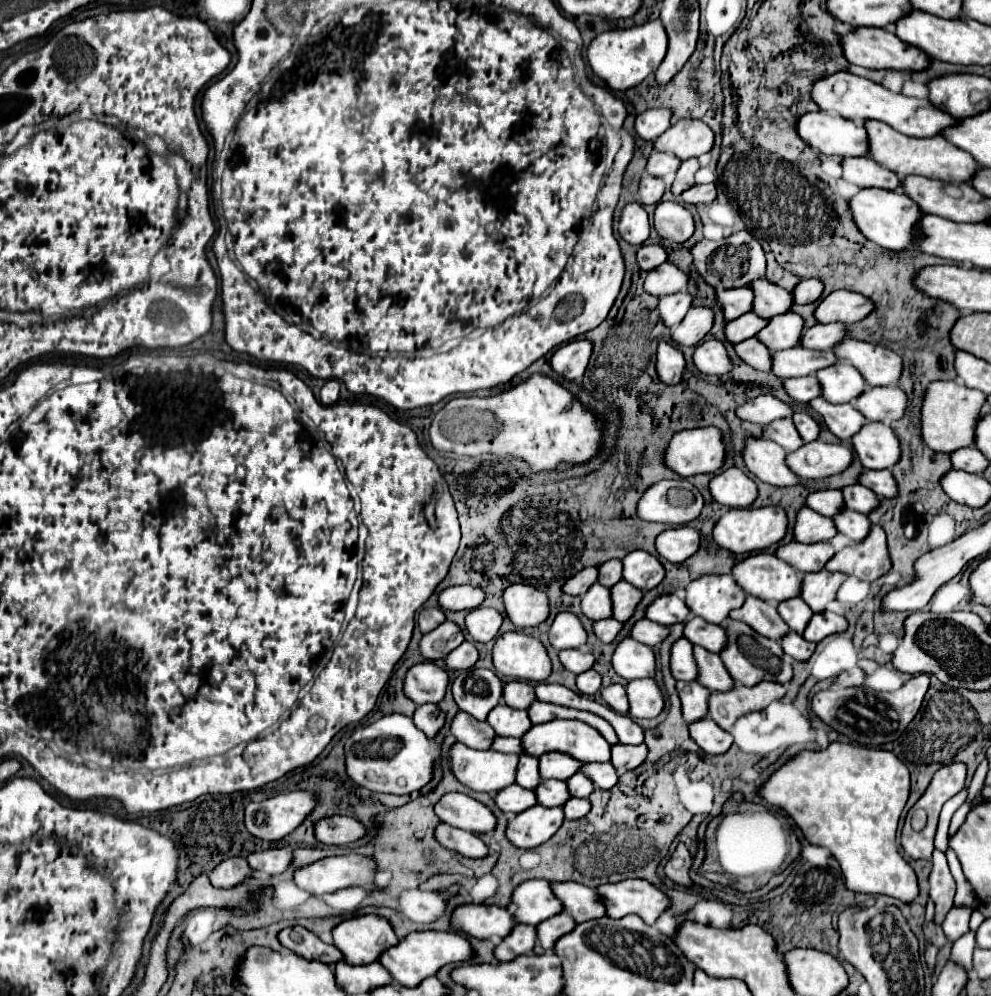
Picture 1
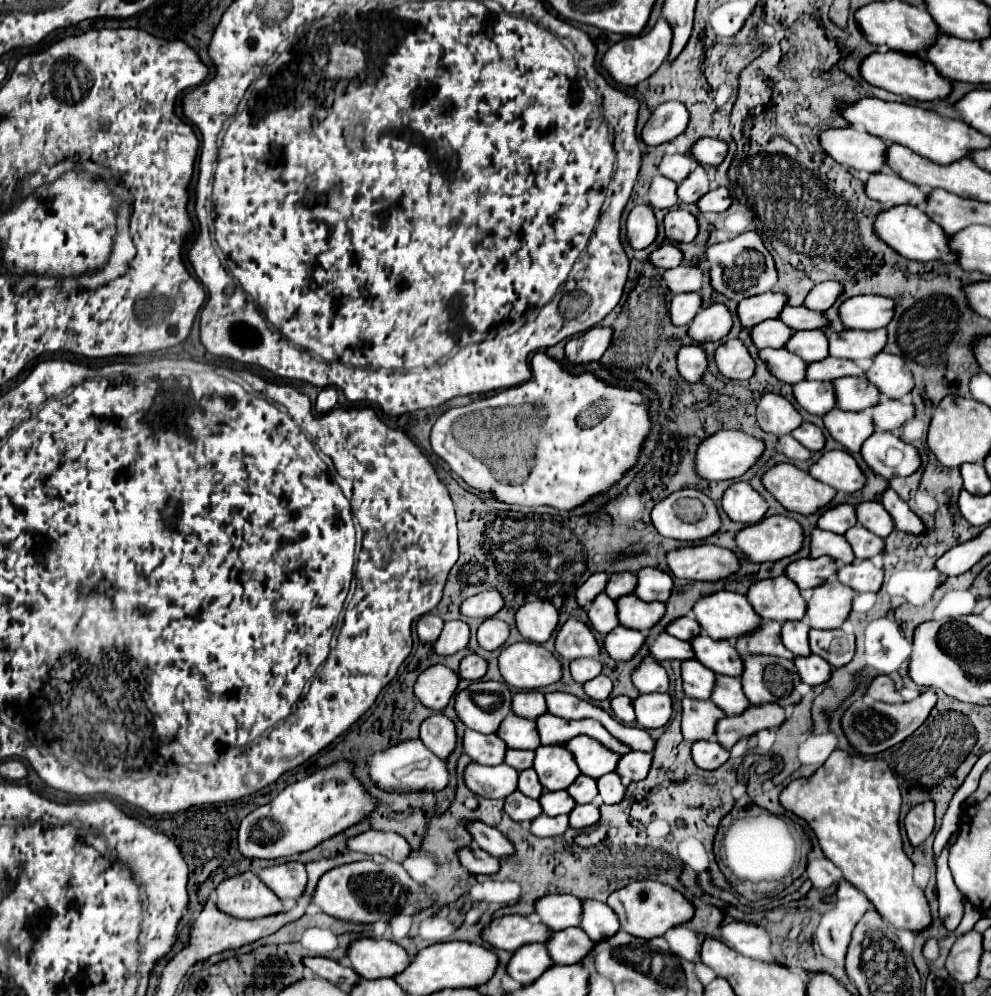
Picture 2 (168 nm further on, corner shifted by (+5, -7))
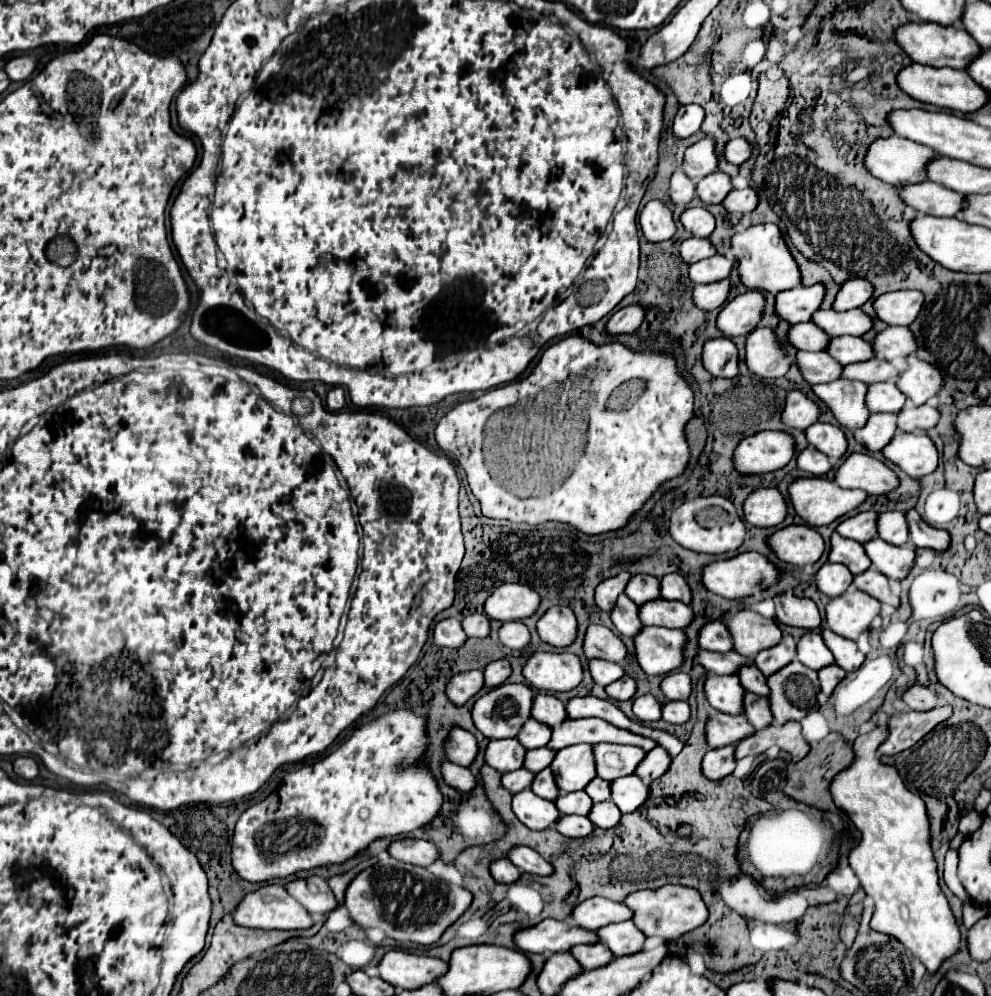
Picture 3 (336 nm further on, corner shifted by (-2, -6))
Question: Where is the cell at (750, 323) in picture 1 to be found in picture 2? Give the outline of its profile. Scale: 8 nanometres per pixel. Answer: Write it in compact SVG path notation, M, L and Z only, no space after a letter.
M770 319L770 321L764 321L756 327L752 327L752 341L758 349L764 349L764 347L772 347L772 349L782 349L788 339L792 337L792 329L780 321L780 319Z

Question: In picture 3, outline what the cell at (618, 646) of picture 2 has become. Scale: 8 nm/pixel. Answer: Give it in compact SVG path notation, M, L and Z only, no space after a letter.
M645 626L635 638L635 658L639 666L653 676L669 674L683 664L683 630Z

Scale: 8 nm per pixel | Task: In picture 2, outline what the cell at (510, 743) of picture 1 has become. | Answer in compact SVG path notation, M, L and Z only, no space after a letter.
M508 749L506 751L506 763L512 765L514 769L518 769L518 771L530 769L532 759L534 759L534 751L518 751L518 749Z

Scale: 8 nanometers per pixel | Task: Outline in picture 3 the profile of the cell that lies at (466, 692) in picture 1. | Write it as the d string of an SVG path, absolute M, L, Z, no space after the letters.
M505 682L475 700L473 722L477 730L487 738L515 738L519 734L519 726L523 726L523 722L531 716L531 700L533 700L531 686Z

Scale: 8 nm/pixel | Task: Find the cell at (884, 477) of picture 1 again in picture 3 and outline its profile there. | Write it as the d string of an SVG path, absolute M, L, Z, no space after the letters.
M907 510L907 524L909 524L909 538L919 548L933 548L933 550L945 550L949 546L949 534L945 530L937 530L921 520L917 510Z

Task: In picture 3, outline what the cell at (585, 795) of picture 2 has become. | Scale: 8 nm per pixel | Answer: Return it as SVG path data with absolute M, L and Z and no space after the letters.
M593 778L587 788L585 788L587 796L593 800L593 802L605 802L611 798L611 790L609 790L609 782L607 780L601 780L601 778Z

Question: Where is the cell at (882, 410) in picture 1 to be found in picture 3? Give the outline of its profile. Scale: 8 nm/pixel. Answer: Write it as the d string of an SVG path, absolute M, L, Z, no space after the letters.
M931 402L931 406L905 404L903 410L897 412L897 428L903 432L919 432L919 430L927 430L935 426L937 418L939 418L939 412L937 412L935 402Z

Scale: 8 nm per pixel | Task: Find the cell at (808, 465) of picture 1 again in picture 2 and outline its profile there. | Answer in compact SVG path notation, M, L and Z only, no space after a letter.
M826 451L818 463L810 467L810 475L838 491L854 493L866 485L866 475L848 451Z

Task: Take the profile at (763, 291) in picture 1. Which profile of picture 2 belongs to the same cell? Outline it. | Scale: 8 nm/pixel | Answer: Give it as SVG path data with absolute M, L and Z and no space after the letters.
M786 307L780 319L790 325L794 331L808 331L808 329L826 329L830 321L824 313L810 311L806 307Z

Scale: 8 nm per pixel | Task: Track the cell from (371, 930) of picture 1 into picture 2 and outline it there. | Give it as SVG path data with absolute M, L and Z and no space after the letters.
M358 939L350 945L348 957L352 961L354 971L362 979L382 979L396 977L404 967L408 967L408 953L386 939Z

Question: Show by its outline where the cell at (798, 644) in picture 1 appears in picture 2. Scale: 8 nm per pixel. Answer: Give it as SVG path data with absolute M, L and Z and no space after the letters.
M810 655L810 657L796 659L796 669L798 669L802 681L808 683L810 687L826 683L826 681L832 677L832 671L834 671L834 669L832 669L824 659L820 659L818 655Z

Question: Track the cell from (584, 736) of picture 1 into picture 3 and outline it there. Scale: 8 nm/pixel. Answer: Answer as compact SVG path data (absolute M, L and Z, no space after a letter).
M595 744L593 758L597 776L603 780L615 780L619 776L627 776L635 772L637 762L643 760L643 750L635 746L621 746L621 744Z

